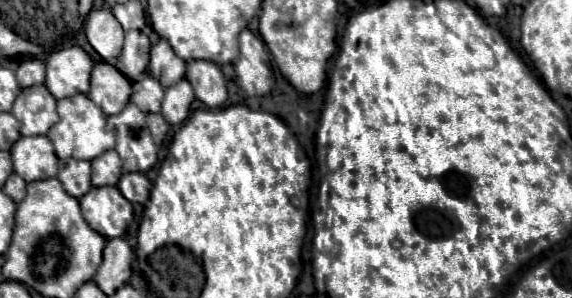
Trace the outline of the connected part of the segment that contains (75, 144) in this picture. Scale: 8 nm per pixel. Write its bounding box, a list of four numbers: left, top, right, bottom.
[47,95,115,161]

